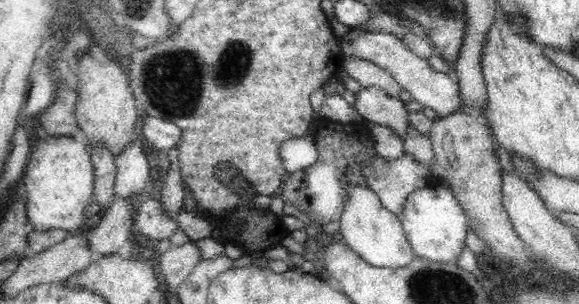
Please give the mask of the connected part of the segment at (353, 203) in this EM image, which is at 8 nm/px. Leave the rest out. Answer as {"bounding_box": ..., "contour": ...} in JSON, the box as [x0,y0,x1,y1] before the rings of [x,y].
{"bounding_box":[340,186,416,270],"contour":[[[354,186],[340,216],[342,242],[357,253],[363,261],[378,270],[403,270],[409,268],[416,257],[411,251],[401,220],[385,209],[379,198],[367,187]]]}

